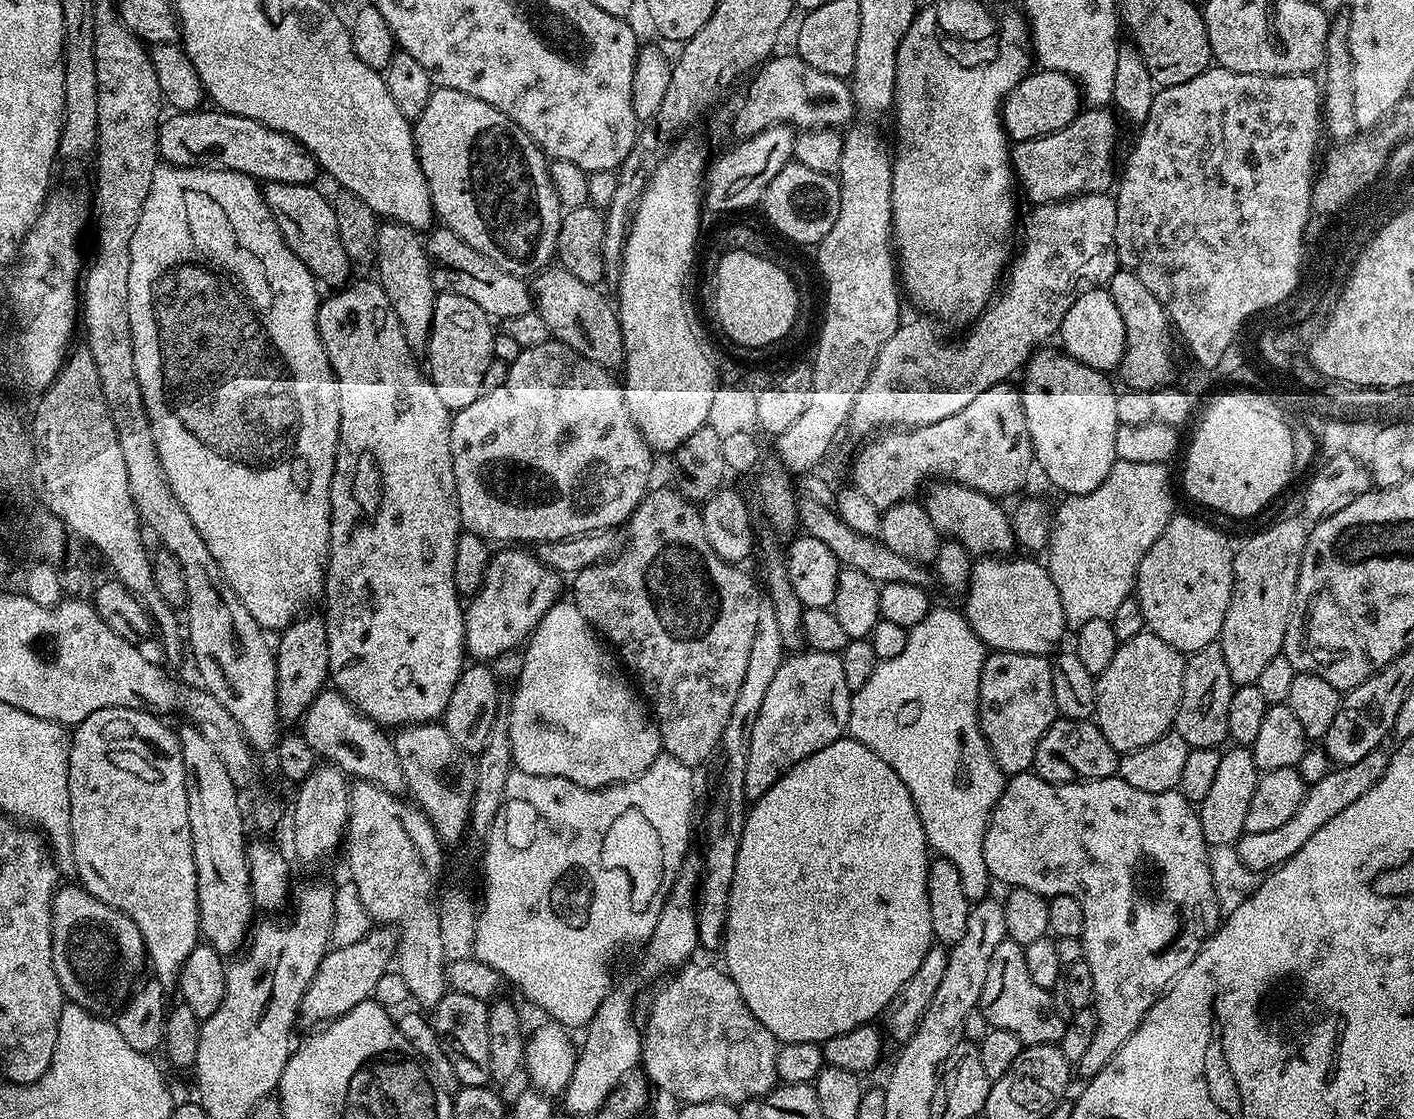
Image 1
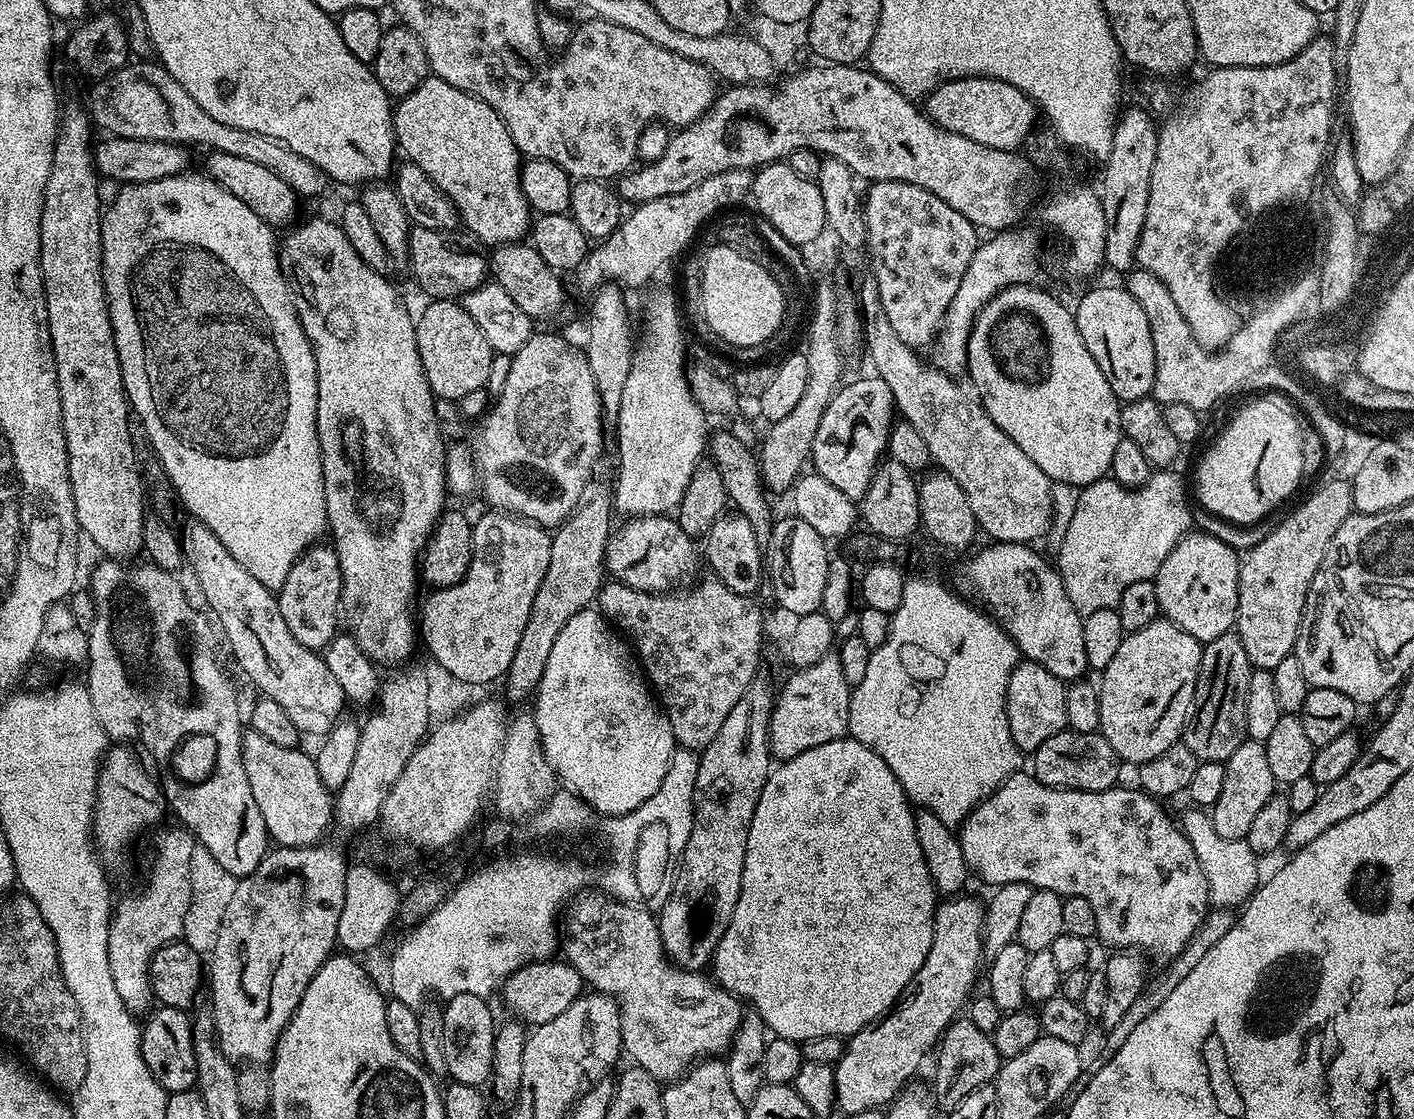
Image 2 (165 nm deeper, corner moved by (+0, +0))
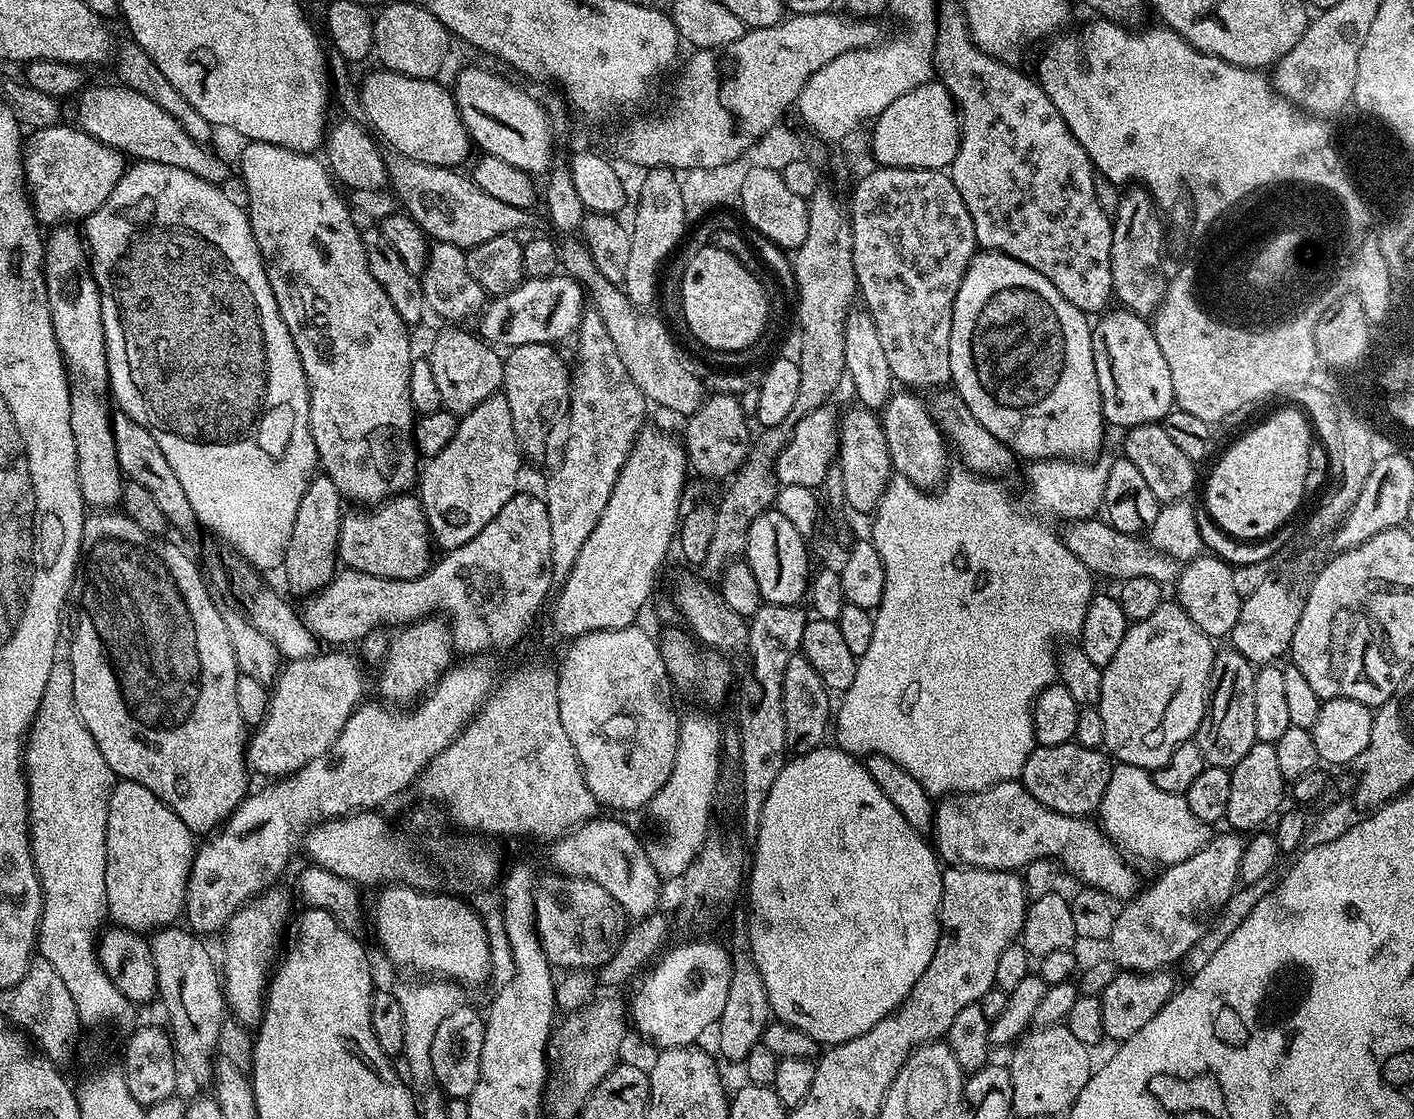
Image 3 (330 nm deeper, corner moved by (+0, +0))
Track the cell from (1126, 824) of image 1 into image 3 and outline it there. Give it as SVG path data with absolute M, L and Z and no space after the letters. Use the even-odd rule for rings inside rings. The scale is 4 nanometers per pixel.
M1019 779L1004 780L985 792L945 796L935 805L935 809L936 818L931 826L931 831L936 832L934 851L945 865L1016 872L1023 870L1030 862L1047 858L1059 862L1065 873L1073 872L1081 880L1081 885L1102 890L1117 901L1124 902L1137 895L1135 870L1123 860L1125 857L1121 849L1104 835L1104 829L1099 823L1082 816L1067 816L1042 806L1038 798L1034 798L1024 789Z

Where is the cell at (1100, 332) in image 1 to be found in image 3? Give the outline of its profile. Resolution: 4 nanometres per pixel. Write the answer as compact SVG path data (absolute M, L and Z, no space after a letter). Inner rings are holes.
M1127 310L1112 311L1105 311L1092 329L1094 370L1098 374L1104 419L1109 425L1117 424L1120 430L1163 421L1165 414L1174 407L1174 382L1170 382L1170 366L1166 366L1166 358L1162 358L1158 338L1154 338L1151 323L1145 317Z

